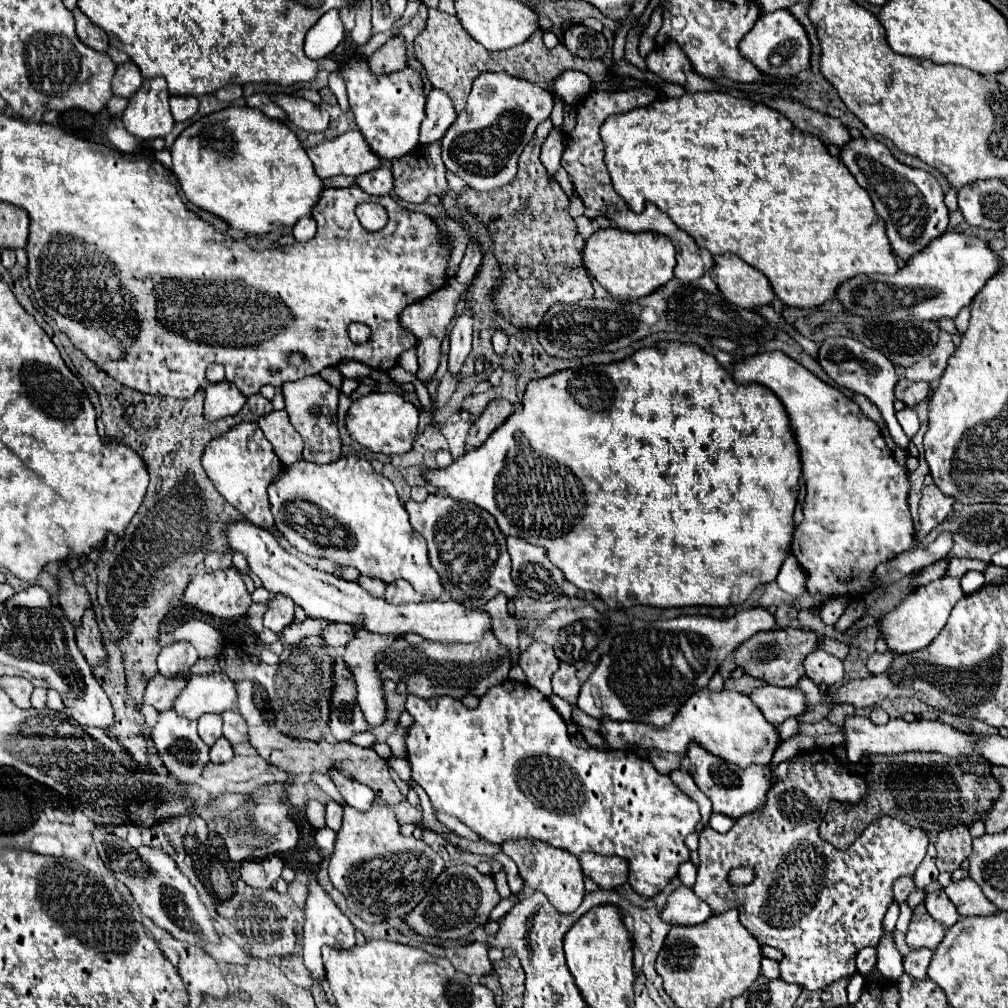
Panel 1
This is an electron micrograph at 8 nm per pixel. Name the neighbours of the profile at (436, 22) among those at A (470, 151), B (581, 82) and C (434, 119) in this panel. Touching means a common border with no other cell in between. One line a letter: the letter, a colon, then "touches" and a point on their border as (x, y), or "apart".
A: touches (505, 73)
B: touches (576, 70)
C: touches (448, 96)

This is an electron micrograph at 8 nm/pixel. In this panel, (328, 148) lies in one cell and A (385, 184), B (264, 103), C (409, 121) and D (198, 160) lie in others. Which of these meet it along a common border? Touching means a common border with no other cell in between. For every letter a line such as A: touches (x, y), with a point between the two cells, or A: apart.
A: touches (375, 168)
B: apart
C: touches (369, 146)
D: touches (312, 165)

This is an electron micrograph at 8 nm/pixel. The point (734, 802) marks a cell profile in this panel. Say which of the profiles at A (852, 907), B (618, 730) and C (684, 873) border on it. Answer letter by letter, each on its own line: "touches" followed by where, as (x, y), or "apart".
A: touches (766, 797)
B: touches (723, 759)
C: apart

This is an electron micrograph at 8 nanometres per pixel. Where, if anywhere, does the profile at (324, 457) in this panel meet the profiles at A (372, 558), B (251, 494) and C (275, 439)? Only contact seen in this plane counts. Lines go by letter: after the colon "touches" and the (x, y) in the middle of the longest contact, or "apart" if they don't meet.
A: touches (318, 463)
B: apart
C: touches (296, 430)

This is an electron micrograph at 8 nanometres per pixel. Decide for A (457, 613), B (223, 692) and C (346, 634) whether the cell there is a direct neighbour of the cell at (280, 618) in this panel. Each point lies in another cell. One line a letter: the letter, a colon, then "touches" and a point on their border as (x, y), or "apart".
A: touches (286, 597)
B: apart
C: apart

